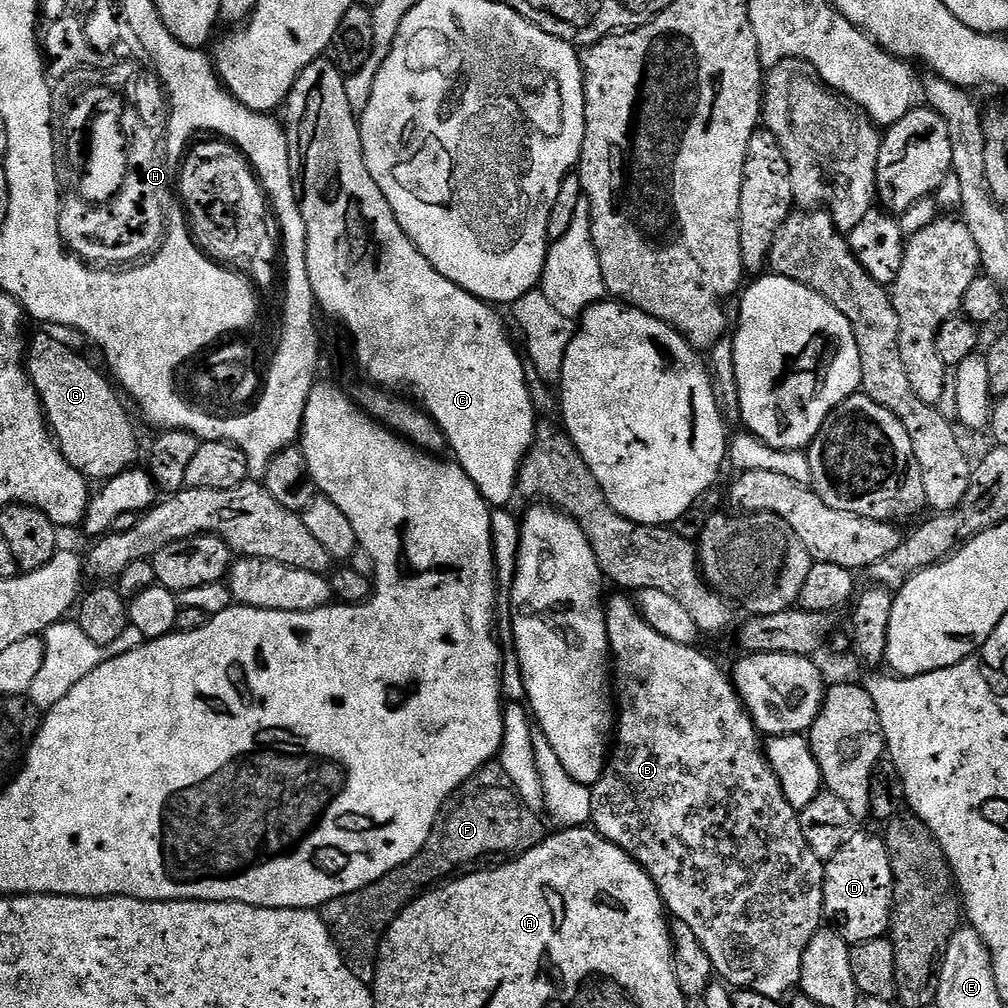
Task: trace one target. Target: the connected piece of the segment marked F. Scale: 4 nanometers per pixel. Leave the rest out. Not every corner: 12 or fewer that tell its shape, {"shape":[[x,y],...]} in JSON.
{"shape":[[486,764],[413,860],[323,905],[354,978],[433,886],[534,850],[545,821]]}

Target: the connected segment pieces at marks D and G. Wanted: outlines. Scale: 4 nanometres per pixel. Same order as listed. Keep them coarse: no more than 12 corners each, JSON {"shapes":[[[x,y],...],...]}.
{"shapes":[[[853,831],[824,866],[824,915],[849,945],[887,937],[892,867]],[[44,332],[28,376],[56,445],[89,481],[139,461],[107,375]]]}

